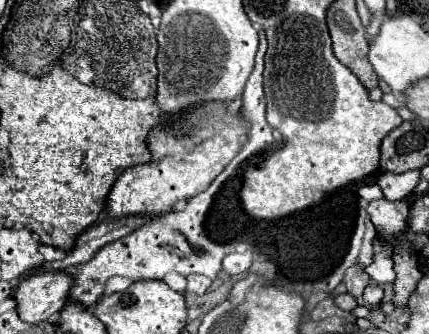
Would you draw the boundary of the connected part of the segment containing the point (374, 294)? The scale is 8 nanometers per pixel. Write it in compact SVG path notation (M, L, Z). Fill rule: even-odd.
M366 286L364 290L364 302L374 306L374 304L380 304L382 302L382 288L380 286Z

